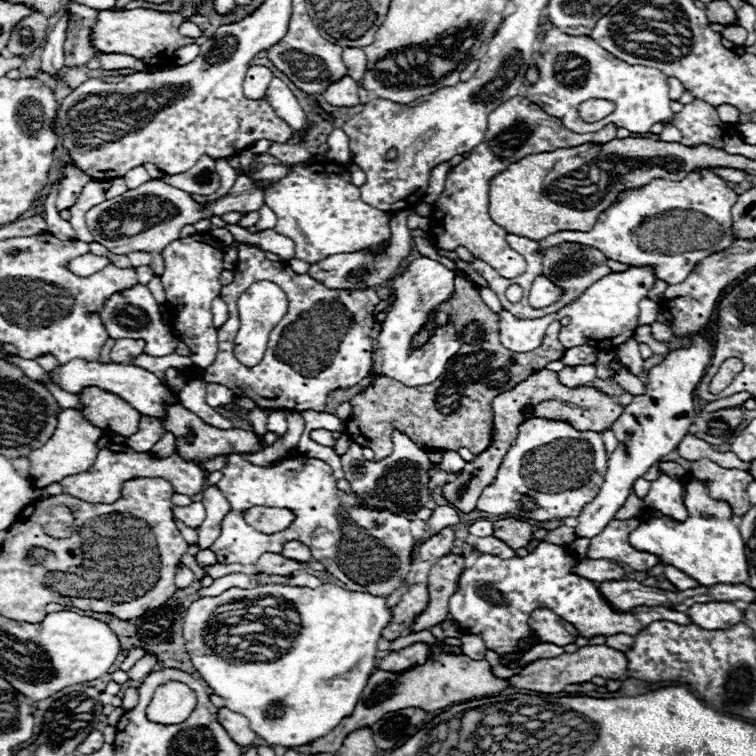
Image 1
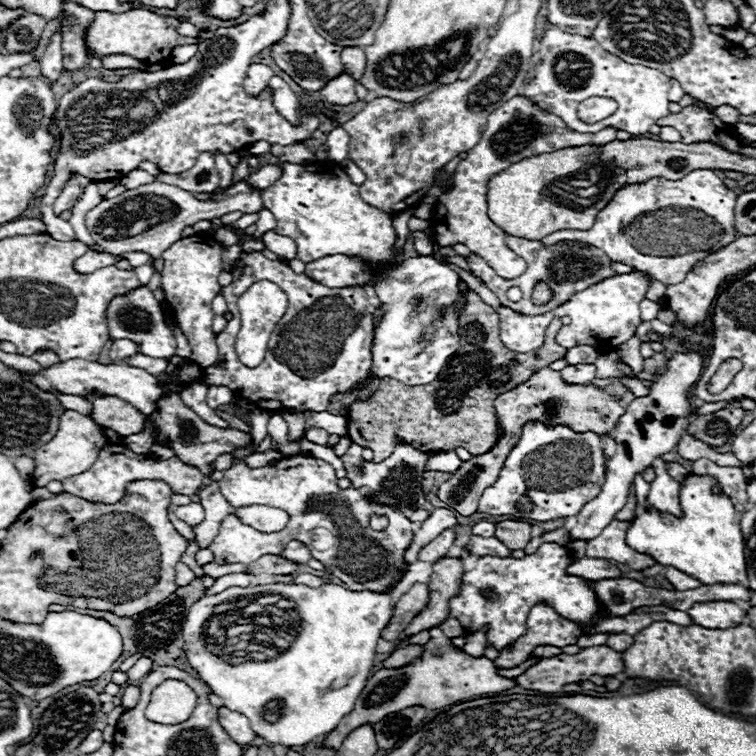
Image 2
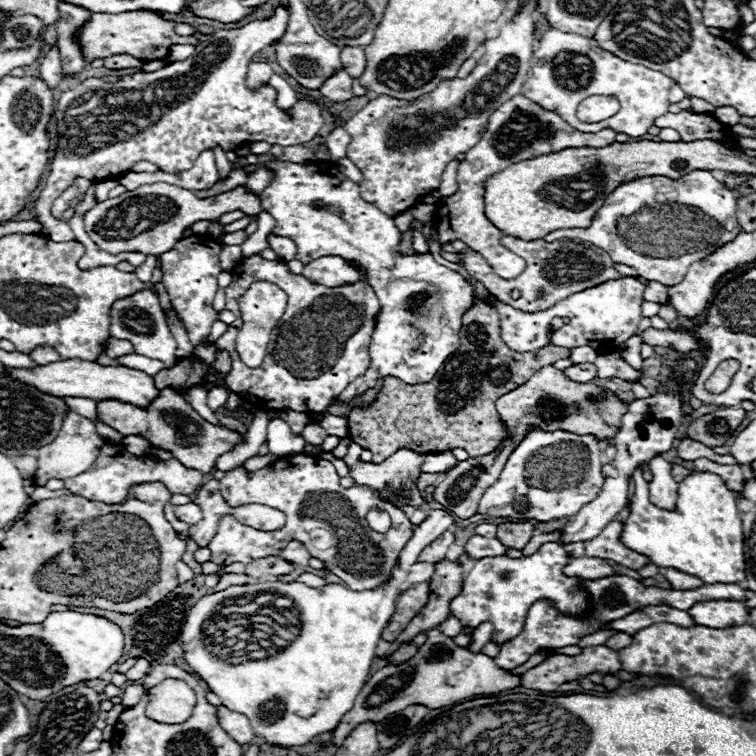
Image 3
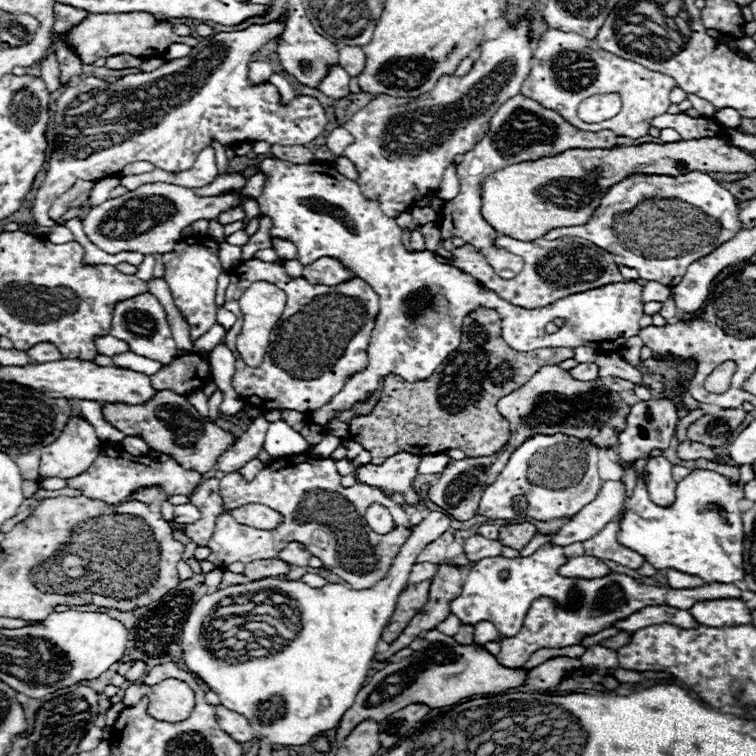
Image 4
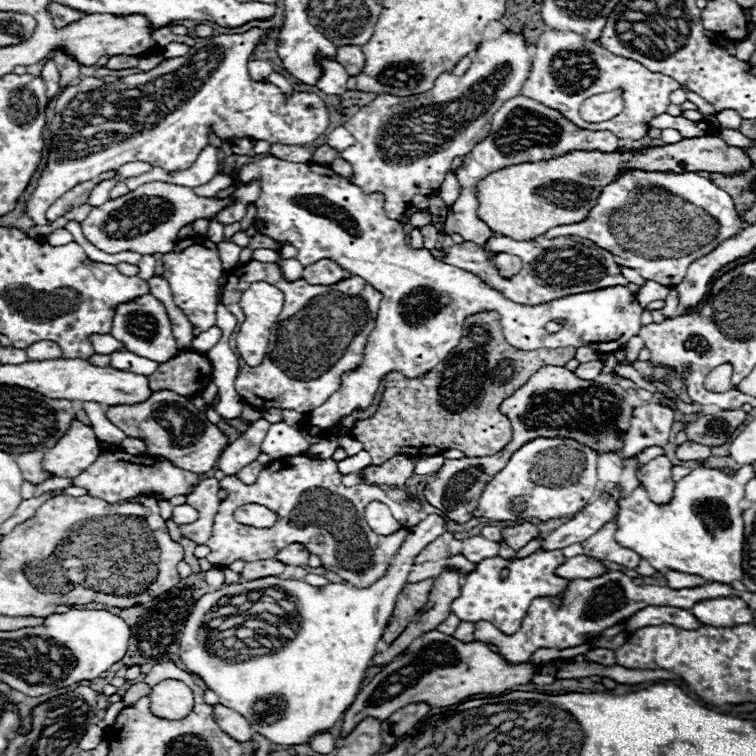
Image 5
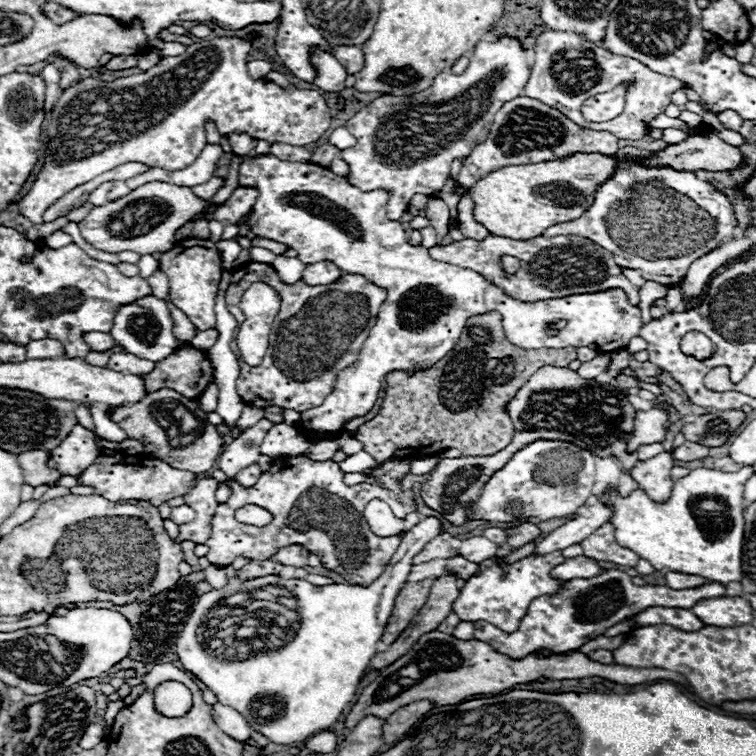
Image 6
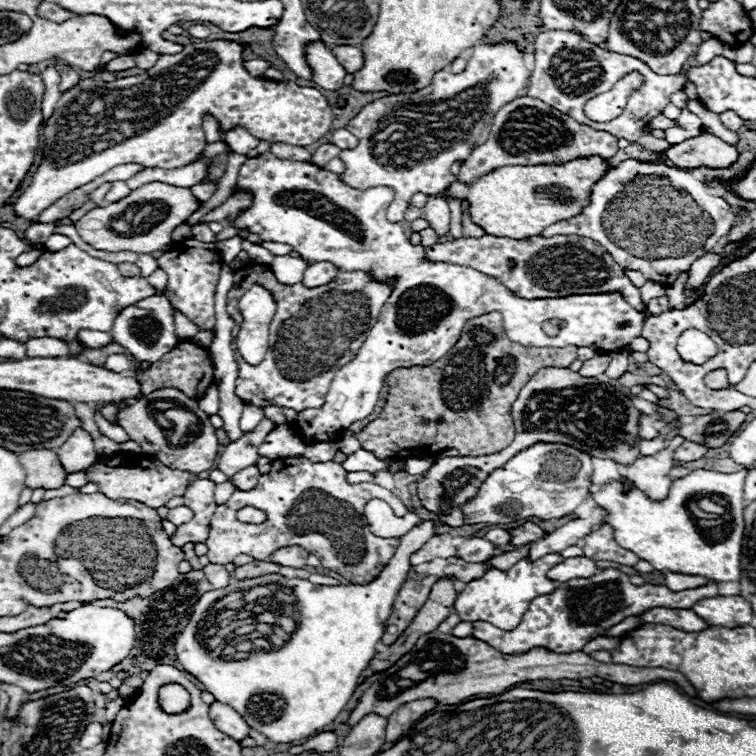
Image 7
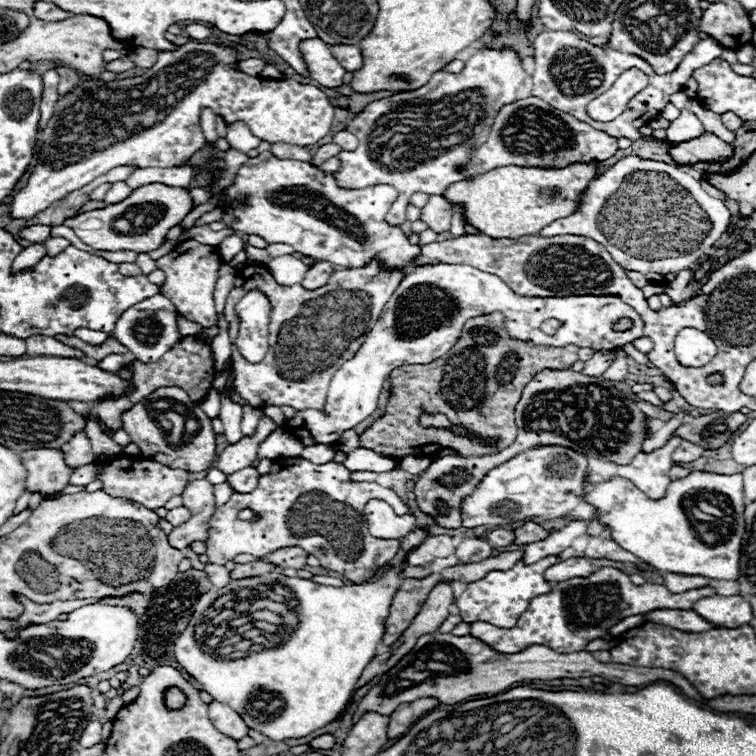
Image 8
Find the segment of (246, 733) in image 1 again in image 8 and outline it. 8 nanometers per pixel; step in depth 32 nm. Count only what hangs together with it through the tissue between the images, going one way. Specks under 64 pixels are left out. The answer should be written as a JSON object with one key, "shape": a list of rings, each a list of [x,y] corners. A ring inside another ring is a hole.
{"shape":[[[210,702],[208,704],[208,716],[210,716],[212,724],[216,726],[216,730],[224,732],[226,736],[232,736],[234,740],[244,738],[250,730],[244,724],[244,720],[240,718],[240,714],[222,702]]]}

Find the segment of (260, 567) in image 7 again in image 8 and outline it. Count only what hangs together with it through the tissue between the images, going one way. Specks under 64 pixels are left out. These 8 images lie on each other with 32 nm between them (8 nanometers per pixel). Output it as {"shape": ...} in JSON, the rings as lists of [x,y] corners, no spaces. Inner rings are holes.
{"shape":[[[248,562],[248,564],[236,564],[236,568],[230,572],[230,578],[232,580],[240,580],[240,578],[252,578],[252,576],[262,576],[262,574],[268,574],[276,570],[274,564],[268,564],[268,562]]]}

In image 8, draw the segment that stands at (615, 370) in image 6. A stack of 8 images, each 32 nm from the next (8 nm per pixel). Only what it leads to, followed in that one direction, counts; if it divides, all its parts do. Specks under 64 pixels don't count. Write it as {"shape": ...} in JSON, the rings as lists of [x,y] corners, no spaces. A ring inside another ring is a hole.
{"shape":[[[622,350],[616,352],[616,360],[612,362],[612,366],[602,374],[608,380],[624,380],[628,376],[628,362],[626,362],[626,354]]]}

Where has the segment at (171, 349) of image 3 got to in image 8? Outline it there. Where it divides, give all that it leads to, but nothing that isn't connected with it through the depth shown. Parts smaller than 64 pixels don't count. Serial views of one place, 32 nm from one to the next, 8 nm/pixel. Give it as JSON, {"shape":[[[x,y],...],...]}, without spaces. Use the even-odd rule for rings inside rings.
{"shape":[[[156,294],[144,300],[144,306],[128,308],[116,322],[112,336],[116,336],[140,362],[158,362],[180,340],[178,310],[166,296]]]}

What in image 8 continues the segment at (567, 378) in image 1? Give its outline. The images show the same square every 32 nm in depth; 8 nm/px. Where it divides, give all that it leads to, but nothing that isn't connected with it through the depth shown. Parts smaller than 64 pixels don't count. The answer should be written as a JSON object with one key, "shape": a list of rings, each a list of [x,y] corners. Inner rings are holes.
{"shape":[[[598,350],[598,352],[594,352],[592,360],[584,362],[582,374],[600,376],[600,374],[604,374],[610,368],[610,364],[614,362],[614,358],[616,358],[616,352],[614,350]]]}

